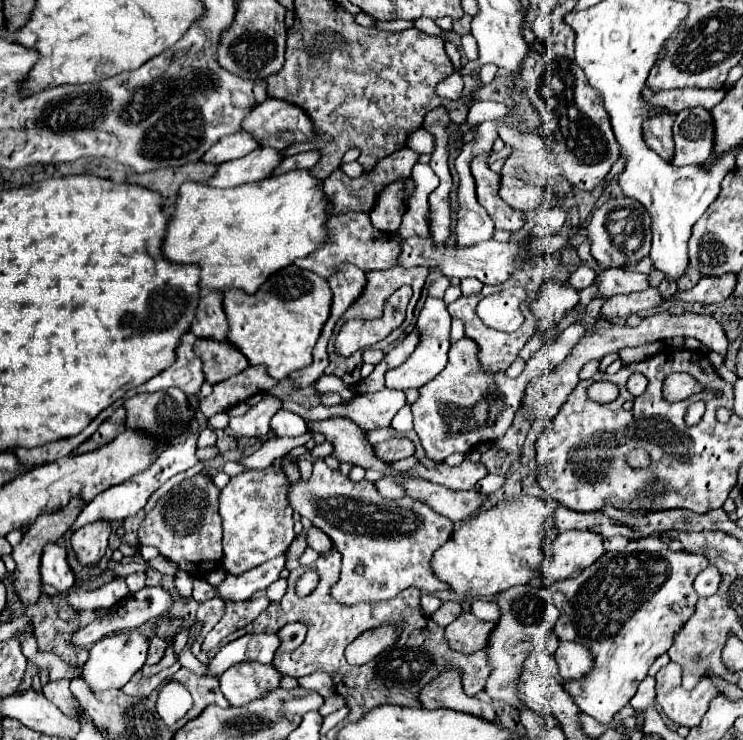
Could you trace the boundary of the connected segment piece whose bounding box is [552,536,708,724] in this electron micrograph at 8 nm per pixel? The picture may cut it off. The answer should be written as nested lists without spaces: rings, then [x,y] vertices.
[[[646,536],[632,540],[622,552],[606,552],[602,558],[598,558],[598,562],[594,562],[594,566],[582,570],[580,576],[552,584],[554,604],[560,610],[560,618],[554,626],[558,638],[584,644],[596,660],[594,670],[584,680],[570,680],[564,686],[580,712],[596,718],[602,724],[610,724],[614,714],[630,702],[638,684],[646,678],[648,668],[672,646],[674,634],[678,634],[678,630],[682,630],[682,626],[688,622],[690,614],[694,614],[698,594],[692,582],[706,566],[708,560],[702,554],[672,552],[668,544],[660,540],[660,536]]]

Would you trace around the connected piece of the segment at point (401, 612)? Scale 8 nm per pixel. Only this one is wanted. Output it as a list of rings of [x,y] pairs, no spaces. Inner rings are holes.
[[[328,550],[326,554],[320,554],[318,558],[318,572],[320,572],[320,584],[308,598],[298,598],[294,594],[294,586],[296,586],[296,580],[302,572],[306,572],[308,566],[300,566],[296,570],[290,572],[288,576],[288,590],[282,599],[278,602],[273,602],[269,607],[262,612],[264,618],[260,620],[268,620],[268,628],[282,628],[284,624],[294,622],[294,620],[302,620],[306,622],[307,630],[307,646],[300,646],[298,650],[294,650],[292,654],[280,654],[276,656],[276,668],[282,670],[282,674],[288,674],[292,678],[300,678],[300,676],[308,676],[312,674],[314,670],[324,670],[332,676],[334,684],[336,684],[336,694],[342,696],[346,700],[346,706],[350,708],[350,714],[346,716],[346,722],[356,722],[360,720],[366,712],[370,712],[372,708],[376,706],[382,706],[382,704],[398,704],[398,706],[414,706],[418,708],[420,706],[420,700],[418,700],[418,692],[422,686],[426,686],[430,680],[434,680],[438,674],[442,674],[442,670],[448,670],[448,668],[458,668],[462,672],[462,684],[464,688],[478,688],[484,690],[486,686],[486,680],[490,676],[490,662],[486,658],[486,654],[480,650],[476,654],[470,654],[470,656],[464,656],[456,650],[452,650],[444,638],[444,628],[442,626],[436,626],[434,620],[422,616],[420,612],[420,590],[418,588],[406,588],[402,590],[402,594],[398,594],[396,598],[392,600],[384,600],[384,602],[362,602],[362,604],[354,604],[354,606],[344,606],[344,604],[338,604],[334,602],[334,598],[330,598],[330,588],[338,582],[338,574],[340,574],[340,554],[338,550]],[[384,624],[396,624],[402,628],[402,636],[396,640],[396,644],[388,646],[384,650],[384,668],[378,668],[378,660],[370,660],[368,664],[364,666],[350,666],[344,658],[344,650],[350,642],[354,642],[360,634],[364,634],[366,630],[374,630],[378,626],[384,626]]]

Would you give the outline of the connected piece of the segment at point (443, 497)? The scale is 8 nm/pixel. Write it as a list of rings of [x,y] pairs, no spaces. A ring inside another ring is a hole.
[[[402,478],[402,486],[406,486],[406,494],[426,502],[430,508],[434,508],[438,514],[450,518],[452,522],[462,522],[486,502],[486,496],[472,490],[450,490],[440,484],[424,482],[420,478]]]

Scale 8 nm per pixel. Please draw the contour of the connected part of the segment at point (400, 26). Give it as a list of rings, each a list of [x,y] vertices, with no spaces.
[[[393,20],[386,22],[378,22],[375,27],[381,31],[397,32],[414,27],[414,23],[413,21]]]

